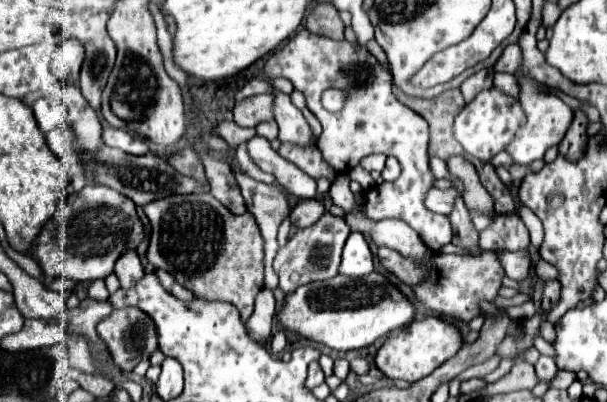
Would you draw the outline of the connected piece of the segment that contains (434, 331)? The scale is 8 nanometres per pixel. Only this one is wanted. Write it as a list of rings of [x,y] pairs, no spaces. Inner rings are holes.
[[[424,317],[412,321],[410,325],[400,329],[400,333],[392,333],[386,339],[386,343],[376,351],[374,363],[388,379],[402,379],[414,383],[432,373],[436,367],[440,367],[460,347],[462,347],[462,335],[452,323],[446,323],[438,317]]]

